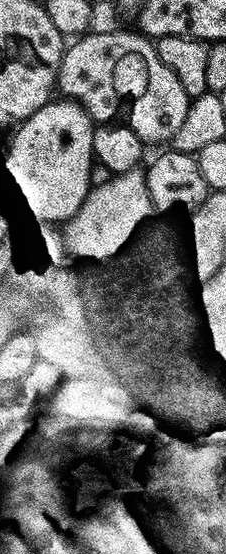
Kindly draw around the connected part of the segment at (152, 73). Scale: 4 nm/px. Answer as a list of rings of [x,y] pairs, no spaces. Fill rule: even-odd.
[[[130,30],[89,32],[70,41],[57,69],[56,89],[68,101],[80,104],[94,123],[131,128],[146,144],[168,143],[187,116],[190,96],[183,92],[175,72],[159,60],[156,45],[146,35]]]

